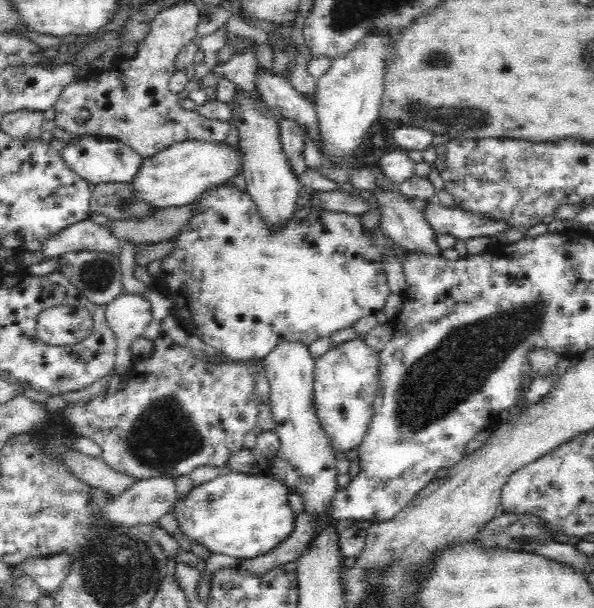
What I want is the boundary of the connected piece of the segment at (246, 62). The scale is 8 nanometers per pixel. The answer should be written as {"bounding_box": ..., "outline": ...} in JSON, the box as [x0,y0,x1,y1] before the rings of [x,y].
{"bounding_box":[213,44,286,122],"outline":[[[256,44],[252,45],[242,54],[236,54],[227,62],[224,62],[221,66],[215,66],[213,71],[223,76],[226,79],[234,82],[236,84],[236,89],[248,98],[252,102],[258,104],[260,112],[266,112],[270,114],[272,118],[276,118],[276,122],[286,119],[275,107],[270,107],[266,105],[265,101],[262,99],[258,88],[256,87],[256,76],[258,75],[258,60],[256,59]]]}

